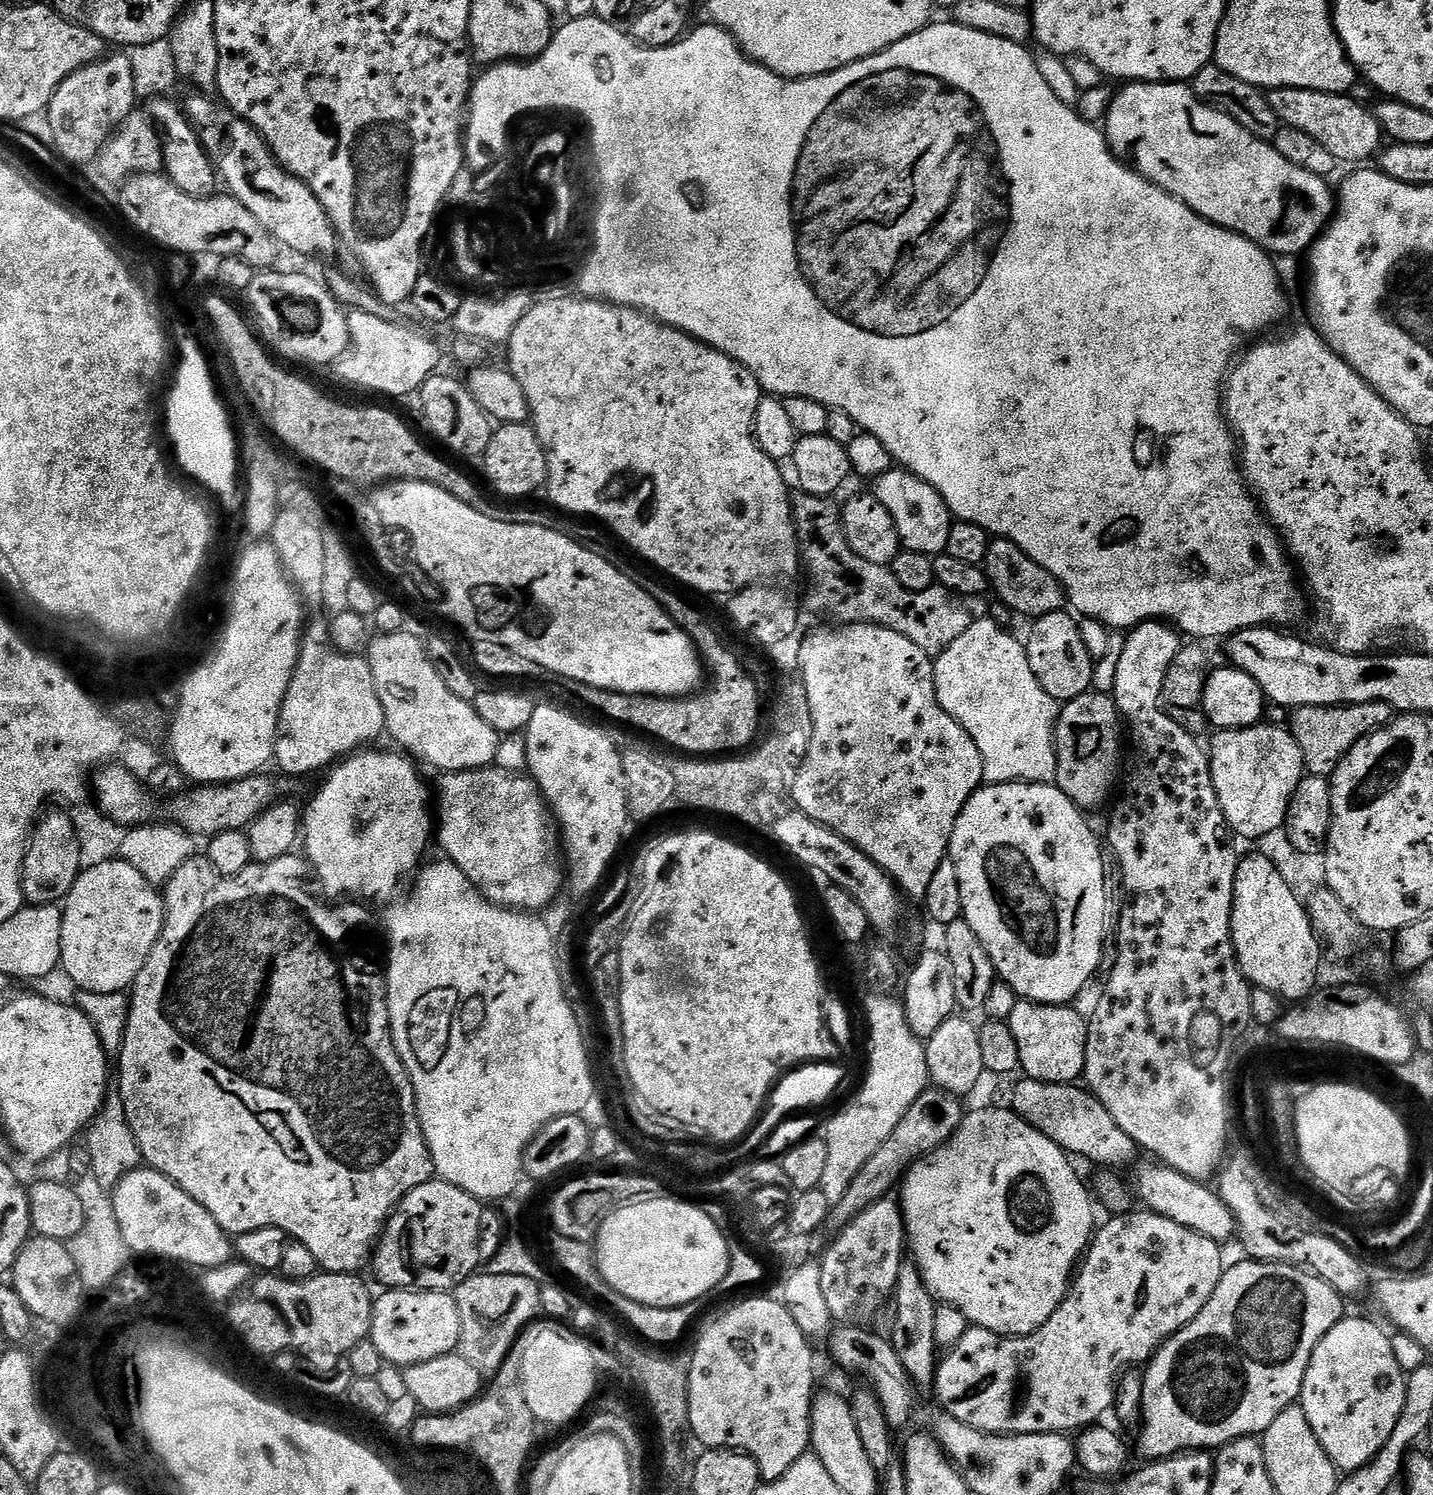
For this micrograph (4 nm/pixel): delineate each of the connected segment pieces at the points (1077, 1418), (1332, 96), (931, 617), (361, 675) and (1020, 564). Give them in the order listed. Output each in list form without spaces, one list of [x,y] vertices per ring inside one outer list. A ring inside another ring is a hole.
[[[1133,1210],[1125,1216],[1113,1216],[1105,1219],[1105,1221],[1105,1224],[1103,1221],[1097,1227],[1064,1301],[1061,1302],[1058,1310],[1038,1331],[1031,1332],[1028,1336],[999,1336],[985,1328],[972,1326],[969,1327],[966,1334],[962,1334],[962,1338],[958,1338],[956,1344],[953,1344],[939,1357],[936,1366],[934,1393],[936,1392],[937,1398],[940,1399],[939,1407],[943,1411],[950,1413],[954,1418],[958,1418],[958,1422],[966,1422],[966,1426],[974,1426],[974,1430],[998,1434],[999,1436],[1042,1434],[1043,1432],[1072,1434],[1077,1430],[1083,1430],[1095,1425],[1099,1421],[1096,1420],[1099,1416],[1104,1416],[1107,1412],[1109,1415],[1113,1411],[1116,1402],[1116,1386],[1120,1377],[1137,1366],[1147,1365],[1148,1361],[1152,1359],[1152,1355],[1175,1332],[1185,1328],[1200,1313],[1202,1306],[1206,1306],[1206,1302],[1210,1302],[1210,1294],[1214,1294],[1218,1282],[1226,1271],[1224,1256],[1220,1253],[1221,1245],[1217,1241],[1206,1238],[1170,1218],[1147,1210]]]
[[[1273,88],[1267,93],[1270,110],[1278,114],[1281,125],[1285,128],[1302,130],[1315,138],[1321,146],[1326,146],[1330,154],[1334,154],[1337,162],[1344,160],[1348,166],[1356,166],[1381,151],[1382,133],[1380,123],[1375,115],[1368,112],[1353,97],[1339,92],[1319,92],[1318,90],[1302,90],[1301,88]],[[1360,160],[1360,161],[1359,161]]]
[[[801,492],[793,495],[792,516],[795,518],[796,532],[800,536],[801,561],[804,567],[806,566],[810,578],[808,592],[800,602],[802,615],[794,626],[796,636],[809,629],[811,622],[808,616],[829,613],[839,623],[876,623],[884,628],[893,629],[903,637],[909,638],[910,642],[928,656],[933,658],[939,656],[946,646],[950,646],[954,639],[958,638],[973,622],[973,615],[963,605],[965,603],[940,585],[931,587],[930,590],[909,592],[898,578],[894,577],[889,565],[868,562],[855,554],[846,538],[841,505],[836,502],[831,497],[806,495]]]
[[[322,619],[307,621],[306,627],[302,633],[303,639],[300,641],[300,657],[296,662],[296,669],[290,678],[290,686],[284,695],[284,701],[280,707],[280,717],[278,718],[278,726],[276,727],[276,745],[272,751],[275,767],[280,767],[288,776],[308,776],[311,772],[316,772],[319,768],[327,769],[329,766],[335,765],[338,758],[343,758],[357,750],[363,749],[371,740],[376,740],[381,735],[385,735],[384,727],[384,711],[382,710],[382,702],[378,702],[378,690],[374,686],[374,674],[370,674],[370,666],[364,656],[347,656],[341,652],[335,651],[330,647],[328,639],[328,626]]]
[[[1003,538],[993,539],[988,545],[982,567],[988,575],[991,591],[996,591],[995,599],[1005,604],[1017,617],[1039,618],[1059,612],[1065,607],[1064,587],[1058,582],[1058,578],[1054,578],[1050,570],[1038,566],[1038,562],[1034,562],[1034,558],[1030,558],[1030,554],[1026,554],[1026,550],[1022,550],[1014,542]]]

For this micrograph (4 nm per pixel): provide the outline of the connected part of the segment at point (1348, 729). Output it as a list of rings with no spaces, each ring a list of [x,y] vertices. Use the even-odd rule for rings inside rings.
[[[1375,700],[1365,704],[1341,704],[1339,708],[1306,706],[1297,708],[1290,716],[1290,731],[1302,750],[1304,766],[1309,776],[1331,777],[1341,758],[1362,738],[1394,719],[1394,709],[1386,702]]]

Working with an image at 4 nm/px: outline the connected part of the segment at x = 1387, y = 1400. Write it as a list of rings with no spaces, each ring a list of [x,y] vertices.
[[[1348,1314],[1318,1342],[1310,1366],[1306,1366],[1298,1403],[1306,1414],[1306,1422],[1310,1422],[1310,1430],[1314,1430],[1318,1442],[1322,1442],[1322,1450],[1326,1450],[1337,1470],[1347,1474],[1365,1468],[1378,1450],[1390,1442],[1390,1434],[1394,1434],[1394,1426],[1398,1426],[1398,1418],[1402,1418],[1406,1406],[1407,1385],[1406,1373],[1398,1366],[1398,1358],[1394,1358],[1392,1336],[1384,1333],[1374,1321]]]

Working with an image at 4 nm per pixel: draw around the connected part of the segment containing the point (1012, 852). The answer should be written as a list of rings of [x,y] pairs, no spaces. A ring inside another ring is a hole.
[[[1013,782],[1011,784],[988,784],[977,788],[966,802],[966,806],[956,819],[952,837],[948,843],[948,856],[958,870],[958,886],[962,890],[963,919],[978,934],[978,942],[990,954],[990,962],[996,967],[997,977],[1015,990],[1017,997],[1032,1000],[1035,1004],[1073,1003],[1072,999],[1092,980],[1092,975],[1104,960],[1104,931],[1108,928],[1108,888],[1104,885],[1104,856],[1100,844],[1092,833],[1090,825],[1084,821],[1085,813],[1076,807],[1074,801],[1062,792],[1055,783],[1030,784]]]

